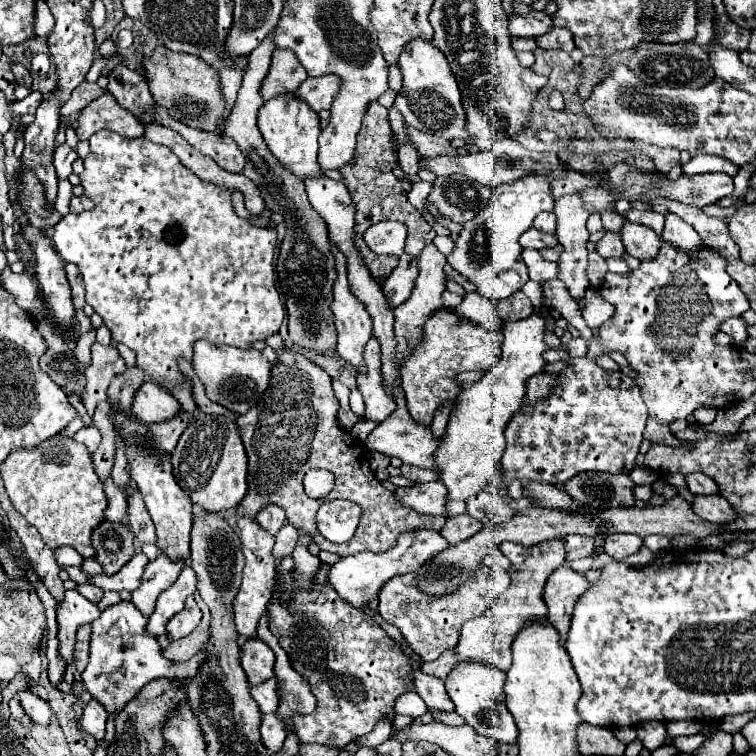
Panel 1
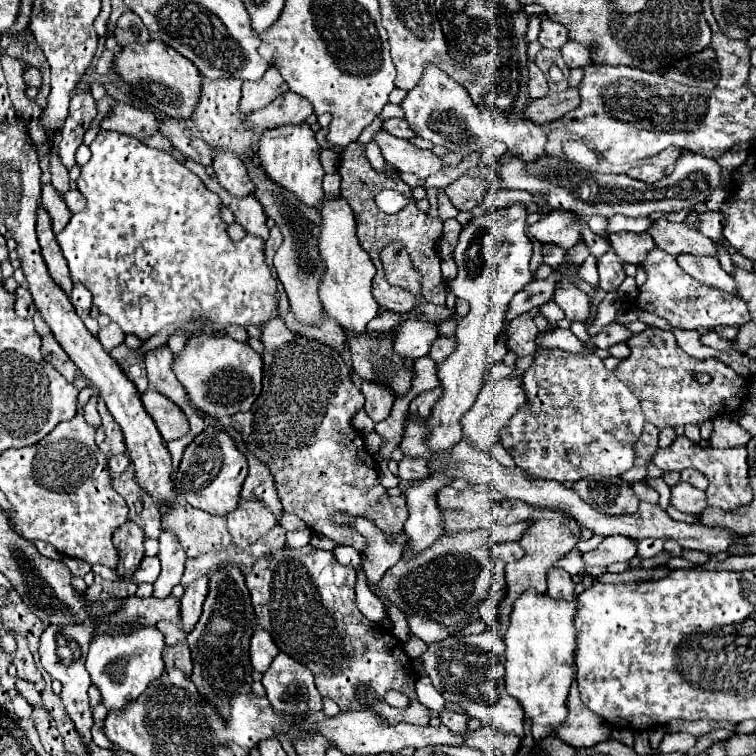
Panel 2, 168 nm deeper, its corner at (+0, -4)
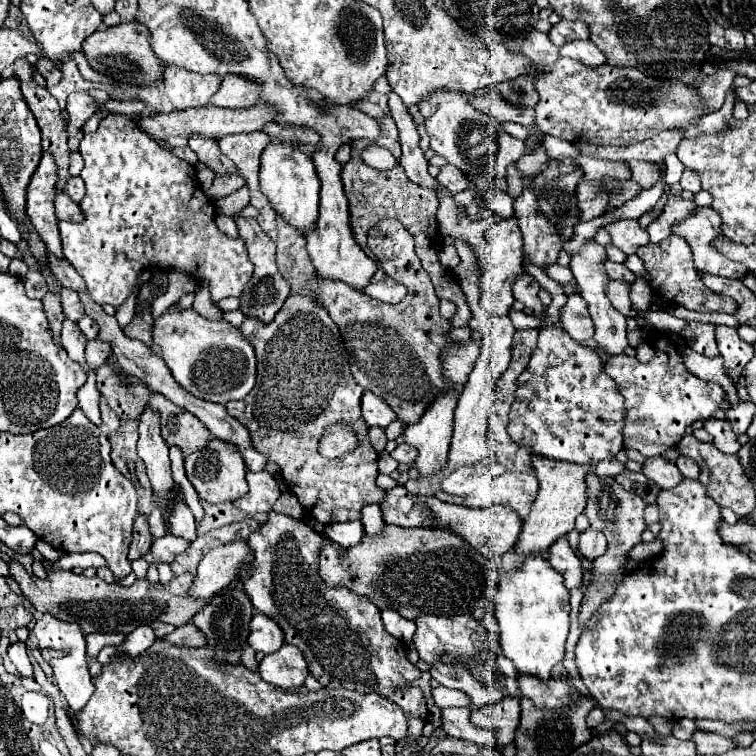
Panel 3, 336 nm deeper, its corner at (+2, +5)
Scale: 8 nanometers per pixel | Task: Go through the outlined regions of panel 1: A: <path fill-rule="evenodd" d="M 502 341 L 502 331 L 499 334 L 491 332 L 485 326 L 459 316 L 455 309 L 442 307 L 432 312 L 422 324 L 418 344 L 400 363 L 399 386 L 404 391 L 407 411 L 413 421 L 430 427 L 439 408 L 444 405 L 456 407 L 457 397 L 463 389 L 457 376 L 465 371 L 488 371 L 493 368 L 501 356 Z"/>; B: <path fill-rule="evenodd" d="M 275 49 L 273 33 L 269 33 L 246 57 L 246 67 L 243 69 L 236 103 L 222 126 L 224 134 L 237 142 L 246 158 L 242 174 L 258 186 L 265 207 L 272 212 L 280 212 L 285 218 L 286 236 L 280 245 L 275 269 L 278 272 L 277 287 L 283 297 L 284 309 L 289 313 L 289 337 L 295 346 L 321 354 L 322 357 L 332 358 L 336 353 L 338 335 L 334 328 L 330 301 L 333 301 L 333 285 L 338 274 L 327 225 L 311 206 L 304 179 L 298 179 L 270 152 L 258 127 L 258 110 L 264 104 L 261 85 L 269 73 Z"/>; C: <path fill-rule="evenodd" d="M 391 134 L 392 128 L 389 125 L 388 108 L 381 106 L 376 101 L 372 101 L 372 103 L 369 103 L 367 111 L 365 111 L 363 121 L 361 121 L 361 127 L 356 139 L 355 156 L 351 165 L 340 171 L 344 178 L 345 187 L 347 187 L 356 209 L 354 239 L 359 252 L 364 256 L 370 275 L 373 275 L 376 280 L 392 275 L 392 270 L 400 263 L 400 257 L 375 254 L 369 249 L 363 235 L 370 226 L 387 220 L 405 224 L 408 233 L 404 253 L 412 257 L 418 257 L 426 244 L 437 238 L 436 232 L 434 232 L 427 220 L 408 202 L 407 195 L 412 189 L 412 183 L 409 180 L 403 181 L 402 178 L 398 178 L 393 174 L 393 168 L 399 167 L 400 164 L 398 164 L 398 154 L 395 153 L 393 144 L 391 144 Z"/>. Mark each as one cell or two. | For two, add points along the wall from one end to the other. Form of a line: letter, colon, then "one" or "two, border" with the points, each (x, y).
A: one
B: one
C: one

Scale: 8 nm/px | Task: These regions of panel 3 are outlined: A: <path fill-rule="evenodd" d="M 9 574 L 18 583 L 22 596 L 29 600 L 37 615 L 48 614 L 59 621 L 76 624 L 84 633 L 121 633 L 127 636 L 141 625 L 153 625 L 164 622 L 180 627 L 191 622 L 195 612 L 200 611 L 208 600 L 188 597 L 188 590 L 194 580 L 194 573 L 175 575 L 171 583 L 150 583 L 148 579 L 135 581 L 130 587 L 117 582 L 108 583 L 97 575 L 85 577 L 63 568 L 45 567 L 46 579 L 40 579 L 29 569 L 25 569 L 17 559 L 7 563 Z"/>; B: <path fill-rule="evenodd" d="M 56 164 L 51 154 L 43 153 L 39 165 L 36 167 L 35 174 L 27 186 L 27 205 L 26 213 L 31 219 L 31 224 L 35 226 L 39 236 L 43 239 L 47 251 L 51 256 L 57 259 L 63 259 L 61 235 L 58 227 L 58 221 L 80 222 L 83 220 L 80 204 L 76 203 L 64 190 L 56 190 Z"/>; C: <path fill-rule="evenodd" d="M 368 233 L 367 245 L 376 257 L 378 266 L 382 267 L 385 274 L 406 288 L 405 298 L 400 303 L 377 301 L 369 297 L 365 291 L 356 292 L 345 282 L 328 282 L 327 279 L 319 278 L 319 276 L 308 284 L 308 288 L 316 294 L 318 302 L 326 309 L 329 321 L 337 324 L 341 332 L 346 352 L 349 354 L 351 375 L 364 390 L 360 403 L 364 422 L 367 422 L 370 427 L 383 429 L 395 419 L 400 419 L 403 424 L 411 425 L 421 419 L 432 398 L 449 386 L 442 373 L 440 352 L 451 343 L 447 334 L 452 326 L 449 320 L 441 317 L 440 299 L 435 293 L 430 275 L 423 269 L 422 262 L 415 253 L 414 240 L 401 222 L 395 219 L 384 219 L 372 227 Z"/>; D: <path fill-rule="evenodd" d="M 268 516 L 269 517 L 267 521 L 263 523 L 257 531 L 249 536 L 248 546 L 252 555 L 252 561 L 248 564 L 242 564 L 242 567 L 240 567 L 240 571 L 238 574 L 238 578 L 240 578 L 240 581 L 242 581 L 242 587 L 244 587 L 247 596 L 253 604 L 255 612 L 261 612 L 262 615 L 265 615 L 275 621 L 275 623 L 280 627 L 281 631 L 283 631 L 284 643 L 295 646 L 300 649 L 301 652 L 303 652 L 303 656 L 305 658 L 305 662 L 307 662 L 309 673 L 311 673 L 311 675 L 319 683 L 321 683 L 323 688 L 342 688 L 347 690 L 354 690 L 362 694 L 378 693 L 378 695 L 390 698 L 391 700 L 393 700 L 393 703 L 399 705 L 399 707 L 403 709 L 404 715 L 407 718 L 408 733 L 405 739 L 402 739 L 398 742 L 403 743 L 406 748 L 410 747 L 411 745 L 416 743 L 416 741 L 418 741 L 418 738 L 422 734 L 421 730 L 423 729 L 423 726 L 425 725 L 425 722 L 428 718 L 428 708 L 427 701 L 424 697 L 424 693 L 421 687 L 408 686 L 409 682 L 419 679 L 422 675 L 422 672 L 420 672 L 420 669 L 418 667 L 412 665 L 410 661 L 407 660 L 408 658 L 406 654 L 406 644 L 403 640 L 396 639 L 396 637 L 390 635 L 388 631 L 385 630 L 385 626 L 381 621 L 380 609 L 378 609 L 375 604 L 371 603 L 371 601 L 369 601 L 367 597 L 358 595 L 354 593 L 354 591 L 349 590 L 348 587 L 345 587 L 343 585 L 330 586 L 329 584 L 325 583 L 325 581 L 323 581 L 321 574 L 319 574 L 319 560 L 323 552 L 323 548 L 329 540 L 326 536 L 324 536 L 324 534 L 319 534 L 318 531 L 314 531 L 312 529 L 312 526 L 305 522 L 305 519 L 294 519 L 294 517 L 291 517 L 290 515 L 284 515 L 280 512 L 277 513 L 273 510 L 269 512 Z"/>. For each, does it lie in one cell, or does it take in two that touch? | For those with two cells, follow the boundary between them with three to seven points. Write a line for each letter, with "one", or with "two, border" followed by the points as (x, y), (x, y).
A: one
B: two, border (56, 190), (53, 198), (53, 208), (58, 220)
C: two, border (364, 390), (368, 389), (380, 396), (398, 418)
D: one

